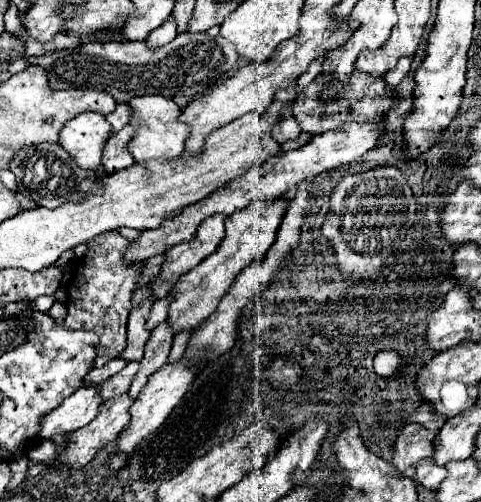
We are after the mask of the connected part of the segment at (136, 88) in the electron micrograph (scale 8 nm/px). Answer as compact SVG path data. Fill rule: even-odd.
M187 32L179 34L173 42L169 42L163 48L149 50L145 42L83 42L75 46L73 50L61 50L61 52L47 52L43 56L25 56L27 64L41 66L47 72L49 86L53 90L73 90L73 88L89 88L89 90L105 90L111 94L117 102L131 102L137 96L145 94L161 94L167 98L173 98L177 104L185 106L193 98L207 94L227 72L231 72L237 64L235 48L223 38L223 36L209 36L207 32Z

